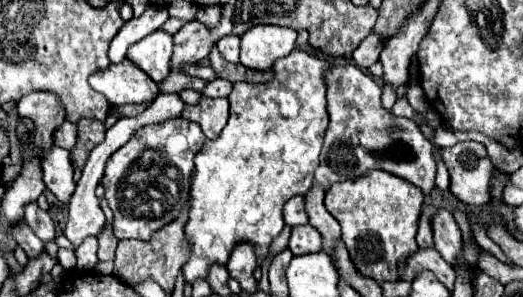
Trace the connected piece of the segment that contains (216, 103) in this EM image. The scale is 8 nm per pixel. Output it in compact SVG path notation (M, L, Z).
M200 96L200 102L194 106L184 106L182 118L188 118L200 124L206 138L218 138L222 128L228 122L228 100L226 98L206 98Z

